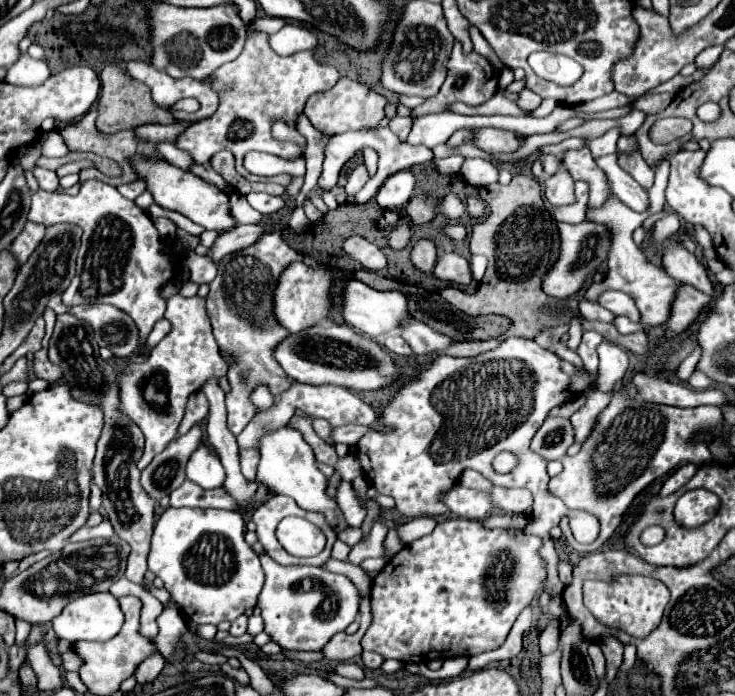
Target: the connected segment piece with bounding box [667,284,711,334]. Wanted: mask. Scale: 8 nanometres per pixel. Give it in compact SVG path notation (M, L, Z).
M681 284L673 310L671 310L671 318L667 322L667 328L673 330L675 334L683 334L697 318L699 314L711 304L711 296Z

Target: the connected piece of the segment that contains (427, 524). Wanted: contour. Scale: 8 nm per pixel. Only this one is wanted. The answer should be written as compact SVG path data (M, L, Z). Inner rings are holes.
M427 516L405 520L405 522L401 522L401 540L405 540L405 544L409 544L421 536L427 536L429 532L433 532L435 524L437 524L435 518L427 518Z

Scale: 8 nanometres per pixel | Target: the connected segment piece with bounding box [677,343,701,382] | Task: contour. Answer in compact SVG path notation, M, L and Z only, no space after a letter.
M696 343L694 351L680 364L677 370L677 377L682 382L687 382L695 370L701 356L701 348Z

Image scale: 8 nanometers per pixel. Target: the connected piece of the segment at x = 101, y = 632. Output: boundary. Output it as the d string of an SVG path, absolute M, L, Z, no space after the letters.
M99 592L99 594L85 594L79 596L75 600L71 600L71 604L65 606L65 610L53 620L53 628L55 634L61 640L69 640L69 642L77 642L77 640L109 640L113 638L123 624L123 612L119 608L117 598L111 592Z

